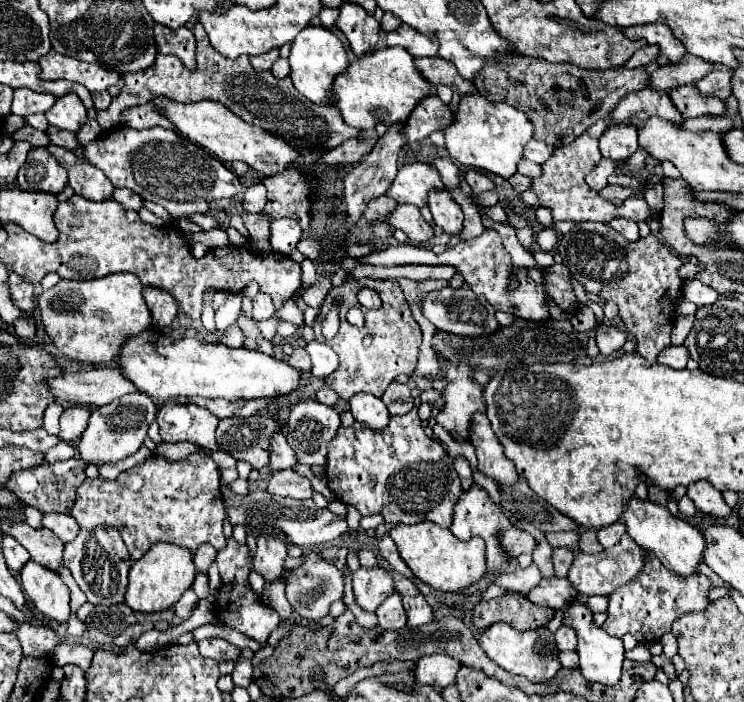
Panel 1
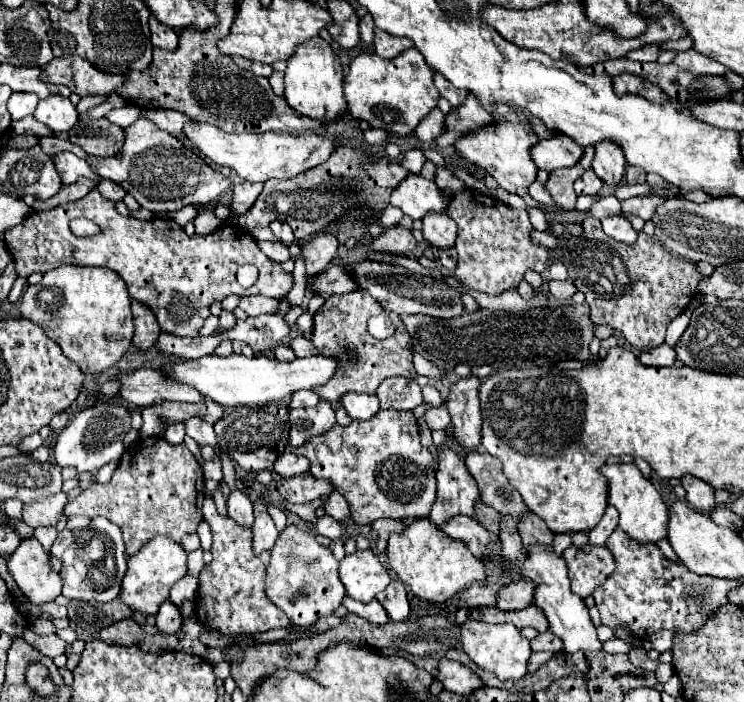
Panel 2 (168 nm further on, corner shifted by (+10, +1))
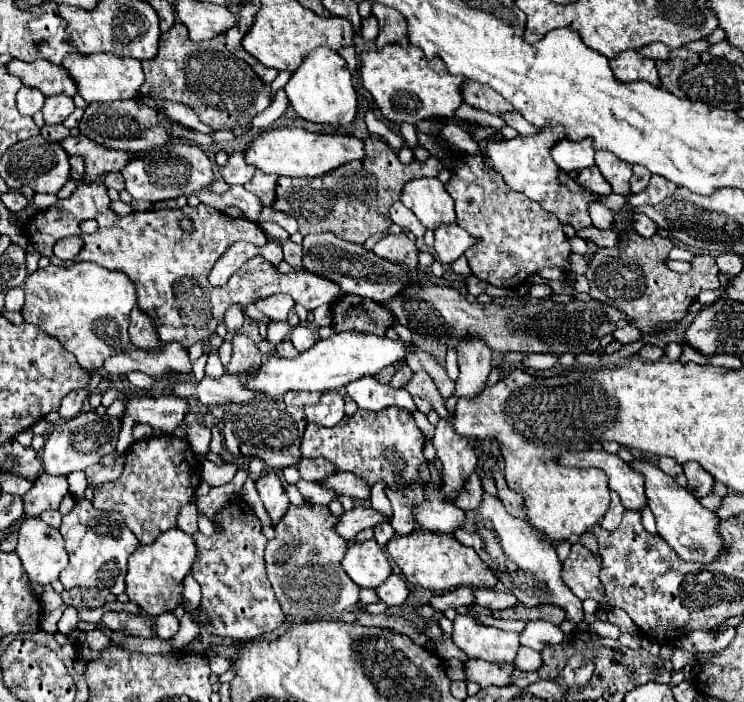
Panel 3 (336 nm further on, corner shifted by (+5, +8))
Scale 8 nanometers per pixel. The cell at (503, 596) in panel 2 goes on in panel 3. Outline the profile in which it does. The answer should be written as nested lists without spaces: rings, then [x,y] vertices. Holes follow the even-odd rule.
[[[474,589],[476,603],[484,609],[508,609],[518,603],[518,599],[510,591],[500,591],[500,589]]]

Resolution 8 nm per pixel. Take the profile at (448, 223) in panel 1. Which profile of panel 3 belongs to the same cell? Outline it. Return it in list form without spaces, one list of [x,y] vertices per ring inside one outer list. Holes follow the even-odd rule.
[[[456,223],[456,225],[438,225],[434,231],[434,251],[442,263],[452,263],[460,255],[464,255],[466,249],[470,249],[476,241]]]

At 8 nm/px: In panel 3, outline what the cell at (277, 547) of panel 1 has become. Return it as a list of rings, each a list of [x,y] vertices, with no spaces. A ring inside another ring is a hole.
[[[268,473],[260,479],[256,479],[256,489],[260,493],[260,499],[272,519],[272,525],[276,525],[282,515],[286,513],[286,509],[290,507],[290,501],[288,501],[288,495],[286,495],[286,489],[282,487],[282,481],[274,475],[274,473]]]

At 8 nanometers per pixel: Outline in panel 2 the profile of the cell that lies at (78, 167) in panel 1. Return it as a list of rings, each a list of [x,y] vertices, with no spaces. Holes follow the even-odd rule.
[[[61,152],[61,156],[55,156],[53,160],[55,160],[55,166],[59,170],[63,184],[73,184],[79,176],[93,176],[93,180],[99,182],[99,176],[91,170],[91,166],[75,154]]]

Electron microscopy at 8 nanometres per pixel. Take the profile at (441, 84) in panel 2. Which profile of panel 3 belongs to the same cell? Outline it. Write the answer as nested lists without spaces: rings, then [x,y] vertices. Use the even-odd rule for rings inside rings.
[[[466,81],[462,85],[462,99],[464,103],[488,111],[488,113],[502,113],[502,111],[512,111],[508,101],[504,101],[498,93],[494,93],[490,87],[478,85],[476,81]]]

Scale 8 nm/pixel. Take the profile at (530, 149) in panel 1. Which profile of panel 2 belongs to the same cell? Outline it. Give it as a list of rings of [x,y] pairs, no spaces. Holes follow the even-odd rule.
[[[553,136],[549,140],[541,140],[533,146],[533,162],[539,170],[553,172],[557,168],[569,168],[575,166],[583,156],[583,146],[573,144],[573,140],[565,136]]]

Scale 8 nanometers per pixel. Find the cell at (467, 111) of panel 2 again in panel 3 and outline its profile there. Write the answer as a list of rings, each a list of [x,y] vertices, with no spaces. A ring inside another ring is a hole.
[[[506,111],[506,113],[500,113],[500,117],[506,121],[508,127],[516,129],[518,133],[522,133],[522,135],[528,135],[530,133],[530,123],[522,115],[518,115],[514,111]]]

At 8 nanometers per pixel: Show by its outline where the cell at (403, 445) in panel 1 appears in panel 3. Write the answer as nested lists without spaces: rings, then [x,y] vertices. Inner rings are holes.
[[[358,409],[352,417],[344,417],[336,427],[320,427],[308,423],[300,453],[304,457],[324,457],[336,465],[336,471],[350,471],[356,477],[362,477],[370,487],[384,483],[386,489],[402,491],[412,483],[418,483],[418,469],[426,463],[422,453],[424,433],[416,427],[414,417],[408,409],[382,409],[378,413],[362,413]]]

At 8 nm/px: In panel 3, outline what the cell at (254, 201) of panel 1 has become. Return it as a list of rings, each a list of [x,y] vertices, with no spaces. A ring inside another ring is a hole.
[[[256,171],[256,175],[254,175],[244,187],[246,187],[250,193],[254,193],[254,195],[262,201],[262,205],[270,207],[270,205],[274,203],[276,179],[278,179],[278,177],[270,177],[270,175],[262,173],[262,171]]]

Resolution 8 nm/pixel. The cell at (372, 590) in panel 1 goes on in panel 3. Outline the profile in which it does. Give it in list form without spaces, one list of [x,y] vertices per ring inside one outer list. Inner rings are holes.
[[[374,539],[364,543],[354,543],[346,551],[342,559],[342,567],[356,585],[372,587],[372,589],[382,585],[392,575],[386,553]]]

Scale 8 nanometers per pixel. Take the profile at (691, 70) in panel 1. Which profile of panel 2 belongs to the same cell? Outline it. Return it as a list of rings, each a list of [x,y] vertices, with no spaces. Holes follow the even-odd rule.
[[[687,50],[687,52],[679,52],[675,58],[675,64],[701,76],[701,74],[725,74],[727,68],[717,64],[715,60],[711,60],[705,54],[699,54],[697,50]]]

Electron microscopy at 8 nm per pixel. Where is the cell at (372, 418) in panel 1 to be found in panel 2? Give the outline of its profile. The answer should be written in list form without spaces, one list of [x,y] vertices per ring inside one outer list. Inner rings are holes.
[[[347,392],[341,398],[341,404],[349,412],[349,416],[357,418],[357,420],[369,420],[373,414],[379,412],[379,398],[373,394]]]

